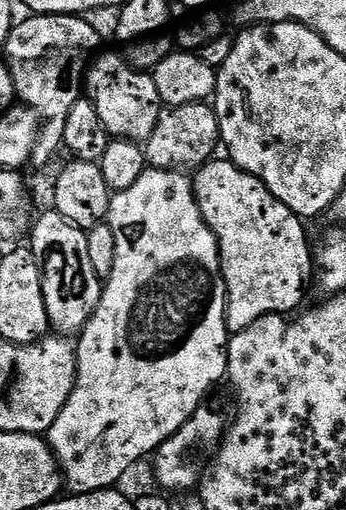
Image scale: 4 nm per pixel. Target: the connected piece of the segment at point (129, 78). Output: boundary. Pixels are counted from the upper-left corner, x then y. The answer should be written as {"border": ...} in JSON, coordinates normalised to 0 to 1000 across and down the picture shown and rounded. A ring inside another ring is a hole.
{"border":[[[298,100],[292,106],[269,112],[266,124],[257,127],[257,131],[263,129],[260,141],[254,133],[254,139],[246,143],[246,186],[260,196],[266,208],[277,212],[292,239],[298,239],[321,269],[344,275],[416,278],[434,269],[439,255],[451,255],[451,239],[462,231],[474,210],[462,192],[462,176],[451,176],[451,161],[431,139],[390,133],[367,112],[361,118],[341,102],[303,102]]]}

